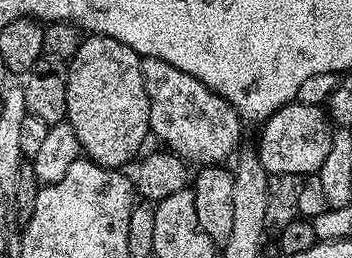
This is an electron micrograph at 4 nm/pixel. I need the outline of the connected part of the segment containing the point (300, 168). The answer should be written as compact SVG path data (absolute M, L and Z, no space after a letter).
M297 100L288 106L282 106L271 118L267 118L261 123L260 130L262 135L258 138L256 153L260 164L269 175L317 175L318 169L328 157L328 148L332 148L332 140L336 133L331 119L324 113L322 106L305 106L303 102Z

